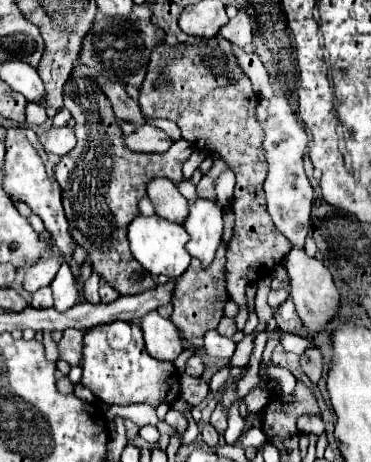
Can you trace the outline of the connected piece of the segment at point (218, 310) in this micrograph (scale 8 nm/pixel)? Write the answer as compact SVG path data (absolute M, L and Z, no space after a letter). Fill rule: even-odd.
M220 246L218 252L216 252L214 262L208 268L200 266L200 262L194 258L192 264L188 266L188 270L176 282L171 300L173 312L170 319L178 326L184 340L188 344L196 346L196 348L202 348L206 330L216 328L218 326L218 316L222 318L222 308L224 308L224 302L228 300L226 298L226 284L224 284L224 264L226 264L226 248Z

